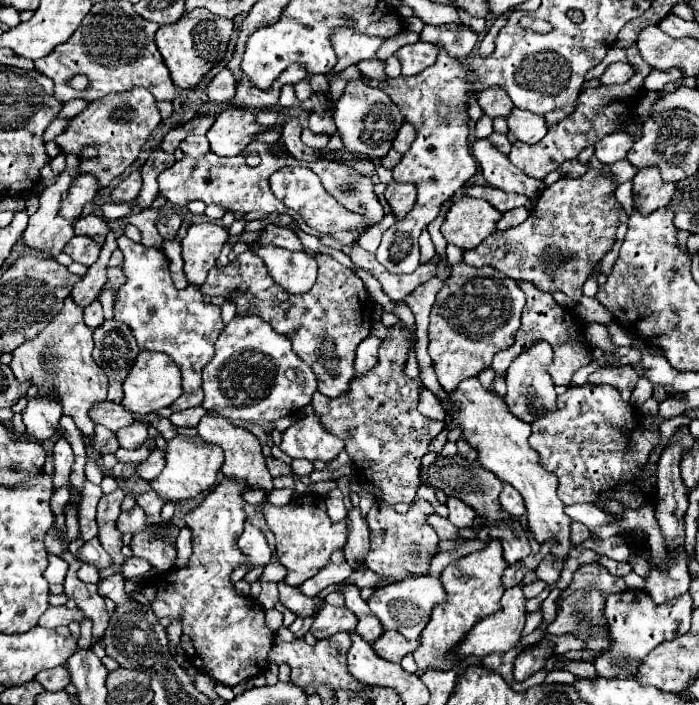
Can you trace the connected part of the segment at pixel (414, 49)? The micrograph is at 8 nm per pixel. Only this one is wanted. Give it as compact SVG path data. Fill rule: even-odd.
M416 42L410 46L402 46L400 50L396 50L394 54L400 64L402 64L402 74L404 76L414 76L420 74L422 70L426 70L428 66L432 66L438 58L438 48L436 44L428 44L428 42Z

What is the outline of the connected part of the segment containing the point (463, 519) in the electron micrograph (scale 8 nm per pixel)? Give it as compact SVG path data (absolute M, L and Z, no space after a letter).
M448 496L446 506L448 506L448 510L450 510L448 520L450 520L456 528L470 528L470 526L472 526L472 520L474 520L474 516L476 516L476 512L474 512L472 506L464 504L464 502L458 500L456 496Z

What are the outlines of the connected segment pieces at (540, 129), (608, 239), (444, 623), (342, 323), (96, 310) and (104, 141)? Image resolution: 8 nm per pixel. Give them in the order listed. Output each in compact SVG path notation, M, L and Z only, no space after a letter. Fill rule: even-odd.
M512 108L512 112L508 114L508 132L526 144L540 142L546 130L548 126L544 122L544 116L536 116L520 108Z
M590 158L590 172L580 178L560 178L552 186L548 186L536 200L528 220L510 230L496 230L484 244L466 250L464 262L474 268L492 266L504 272L512 280L528 280L538 290L554 294L564 292L572 300L580 300L582 286L592 274L598 260L612 248L616 228L618 228L618 202L614 198L614 190L618 184L626 180L624 172L628 172L628 180L636 176L636 168L628 160L620 160L620 164L598 164L598 160ZM600 170L616 172L616 180L600 174Z
M492 538L486 542L486 548L482 548L480 552L466 554L450 562L440 572L440 582L442 588L446 590L446 602L436 604L436 608L432 608L430 622L426 624L420 636L420 646L414 650L414 660L420 672L426 672L430 668L450 670L456 664L456 660L450 660L448 652L454 650L454 646L478 620L500 610L500 598L506 590L502 584L502 572L506 566L508 564L502 558L502 544L498 538Z
M252 248L238 254L228 266L212 268L200 290L202 294L222 296L226 302L232 302L236 306L236 316L258 316L276 328L278 334L288 336L292 340L292 350L314 370L318 390L324 396L336 398L340 392L348 390L354 376L354 354L358 344L372 330L374 302L362 280L350 268L328 254L314 254L314 260L318 262L318 280L306 294L286 294L276 286L264 270L264 260Z
M94 300L92 304L88 304L84 308L84 322L90 326L90 328L96 328L104 322L104 312L102 312L102 306L98 300Z
M134 88L130 92L108 94L88 104L84 112L80 112L68 128L56 136L56 144L60 144L62 152L78 154L86 144L94 144L98 154L92 160L86 160L80 166L80 172L92 172L100 180L100 188L106 188L116 176L120 176L136 158L154 126L160 122L160 110L156 106L154 96L146 88Z

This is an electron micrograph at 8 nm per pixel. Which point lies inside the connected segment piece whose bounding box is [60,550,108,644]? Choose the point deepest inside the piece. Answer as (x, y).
(85, 595)

